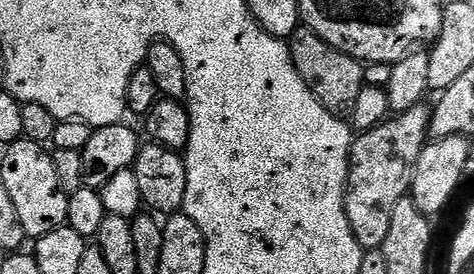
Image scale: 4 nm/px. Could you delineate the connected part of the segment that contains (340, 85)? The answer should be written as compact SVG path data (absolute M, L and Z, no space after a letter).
M298 28L287 45L299 76L303 76L303 84L337 118L348 119L355 112L355 103L359 101L359 92L365 87L365 66L359 60L339 52L339 48L331 48L315 31Z

